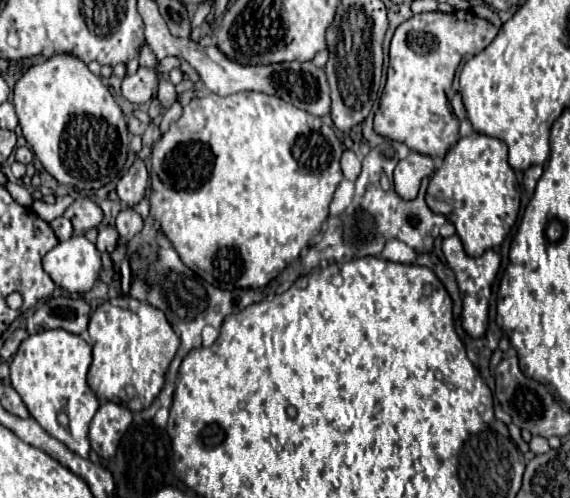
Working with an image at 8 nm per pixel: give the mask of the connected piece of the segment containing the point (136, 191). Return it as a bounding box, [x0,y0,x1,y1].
[116,159,148,207]

